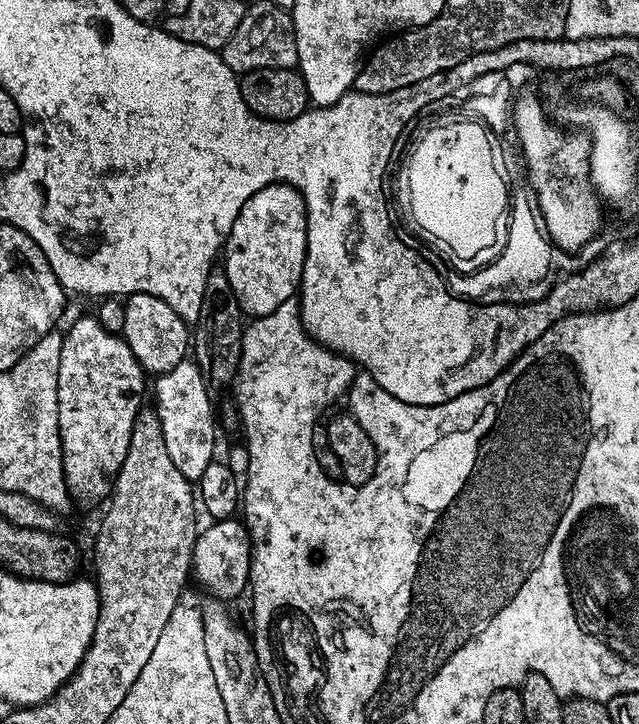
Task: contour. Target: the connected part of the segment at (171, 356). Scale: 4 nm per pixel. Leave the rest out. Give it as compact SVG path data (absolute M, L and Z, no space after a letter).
M145 292L127 295L121 335L130 346L145 373L157 376L172 370L178 362L187 357L190 348L190 328L180 315L170 309L164 299Z

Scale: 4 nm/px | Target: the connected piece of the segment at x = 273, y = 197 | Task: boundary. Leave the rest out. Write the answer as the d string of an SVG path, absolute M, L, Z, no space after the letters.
M271 184L251 196L242 206L238 218L234 218L234 226L222 249L222 267L230 278L230 286L234 286L240 309L255 318L270 314L278 310L282 302L293 299L300 290L308 245L308 207L298 189L289 184Z

